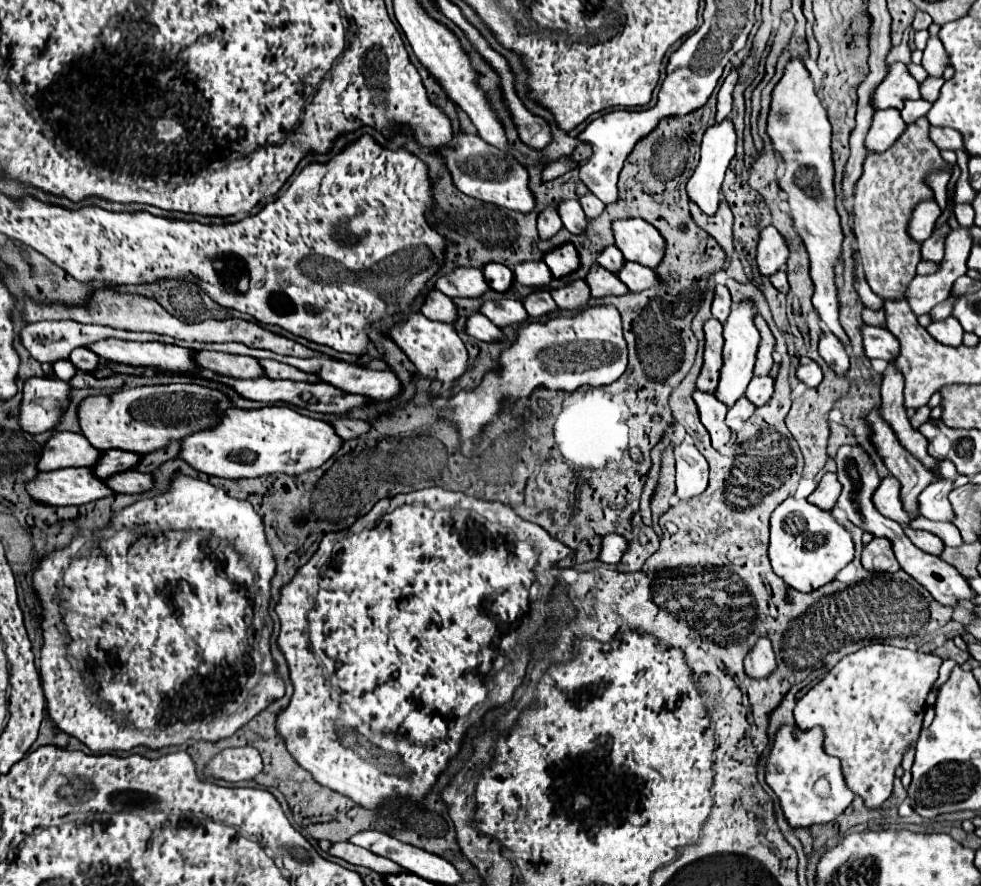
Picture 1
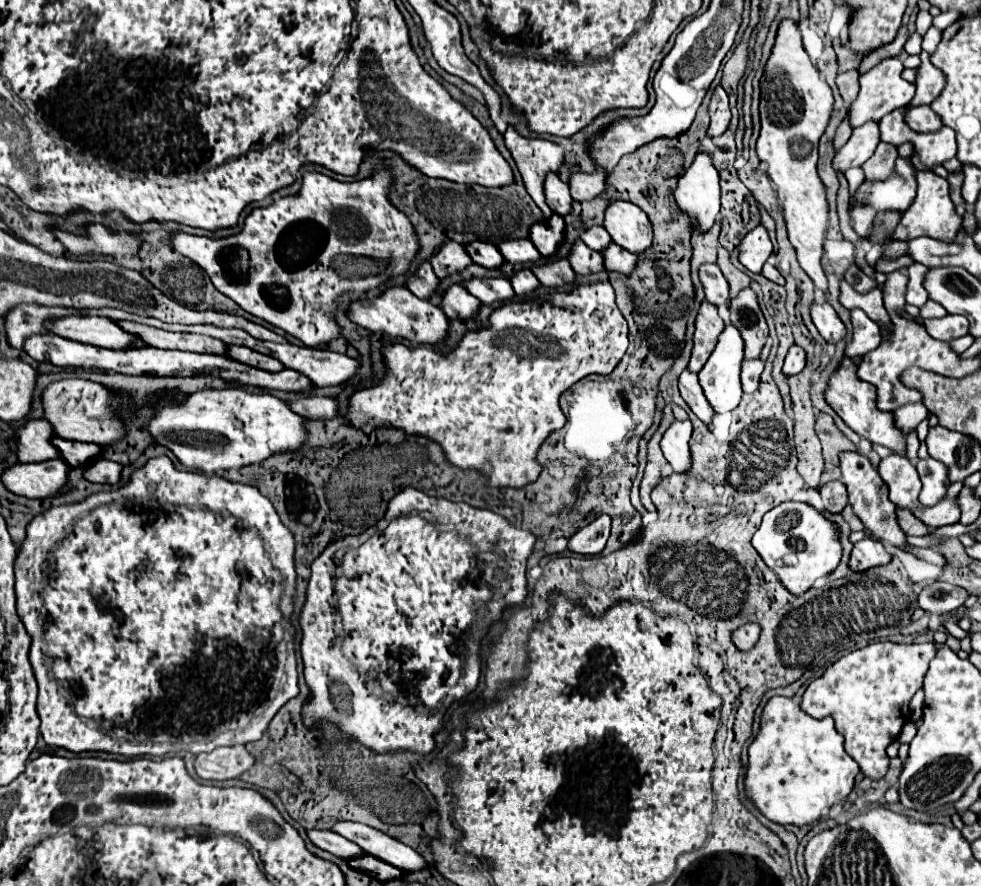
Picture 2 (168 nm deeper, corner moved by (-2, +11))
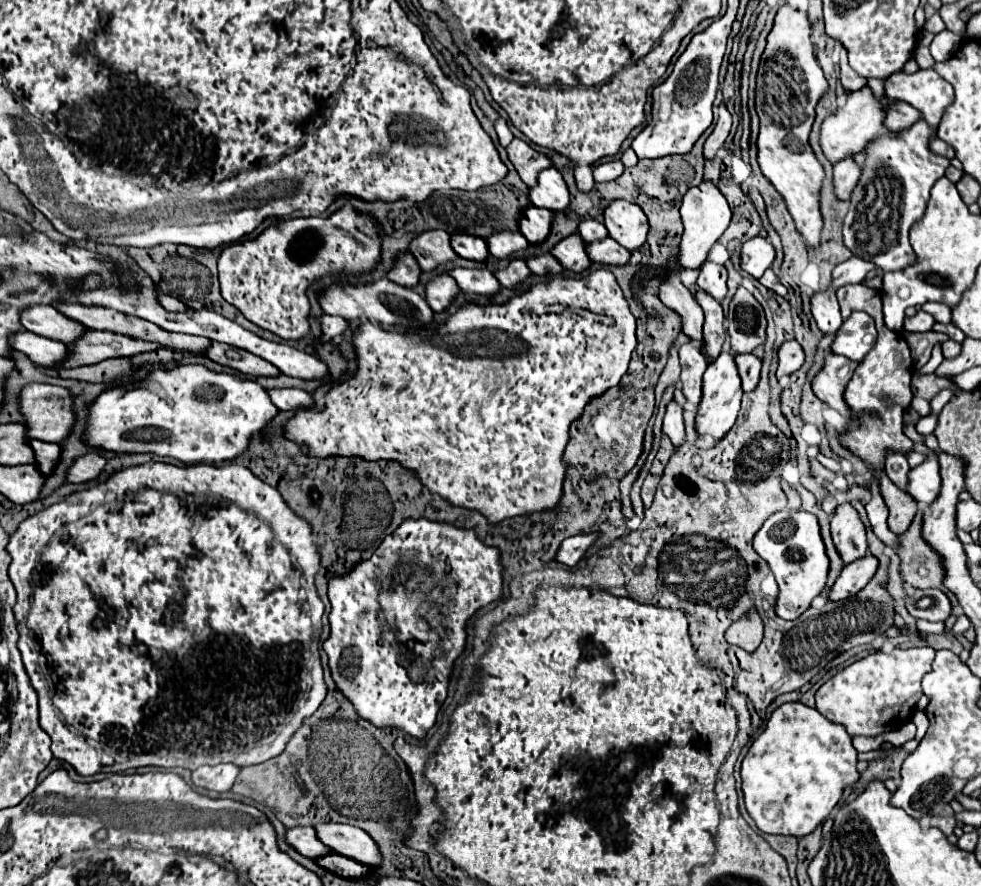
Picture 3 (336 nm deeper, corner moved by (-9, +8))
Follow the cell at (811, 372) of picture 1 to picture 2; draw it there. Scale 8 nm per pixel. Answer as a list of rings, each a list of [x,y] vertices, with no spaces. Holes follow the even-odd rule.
[[[792,346],[784,358],[782,372],[786,376],[792,376],[792,374],[798,374],[804,366],[806,366],[806,352],[800,346]]]

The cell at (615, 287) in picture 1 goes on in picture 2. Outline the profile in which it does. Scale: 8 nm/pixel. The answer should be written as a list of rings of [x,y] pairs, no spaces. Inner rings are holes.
[[[582,240],[574,242],[574,246],[568,254],[568,262],[576,274],[596,274],[596,272],[604,270],[602,254],[584,246]]]

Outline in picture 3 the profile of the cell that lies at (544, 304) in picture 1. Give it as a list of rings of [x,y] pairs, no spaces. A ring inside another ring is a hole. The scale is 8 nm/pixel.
[[[513,259],[507,269],[501,269],[495,273],[495,277],[501,281],[501,285],[509,287],[509,289],[513,289],[515,285],[529,279],[529,275],[531,275],[531,271],[523,259]]]

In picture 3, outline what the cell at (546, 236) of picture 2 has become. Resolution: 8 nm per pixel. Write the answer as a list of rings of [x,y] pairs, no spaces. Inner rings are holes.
[[[531,205],[531,209],[527,209],[527,213],[523,213],[523,221],[519,221],[519,227],[529,243],[539,245],[549,237],[551,223],[553,223],[553,211]]]

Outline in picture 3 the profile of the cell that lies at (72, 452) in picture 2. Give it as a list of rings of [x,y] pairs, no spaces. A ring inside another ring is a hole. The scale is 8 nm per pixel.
[[[31,441],[33,449],[35,449],[35,463],[39,465],[39,469],[43,469],[45,475],[51,475],[59,463],[61,457],[61,447],[55,443],[45,443],[45,441]]]

